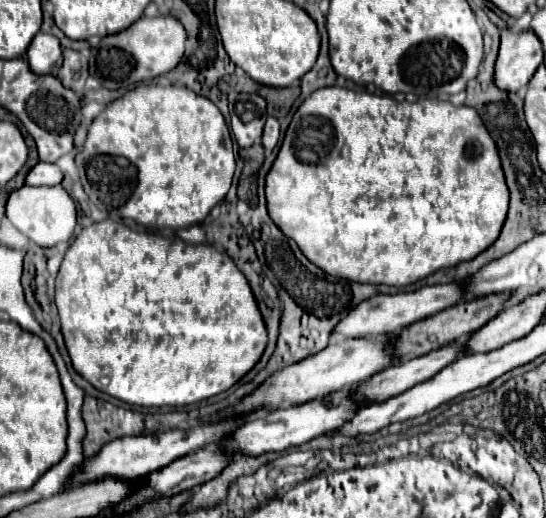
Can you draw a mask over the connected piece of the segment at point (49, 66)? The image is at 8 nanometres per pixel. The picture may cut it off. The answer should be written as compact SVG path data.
M38 32L26 50L26 60L36 74L54 74L62 66L62 48L58 38Z

